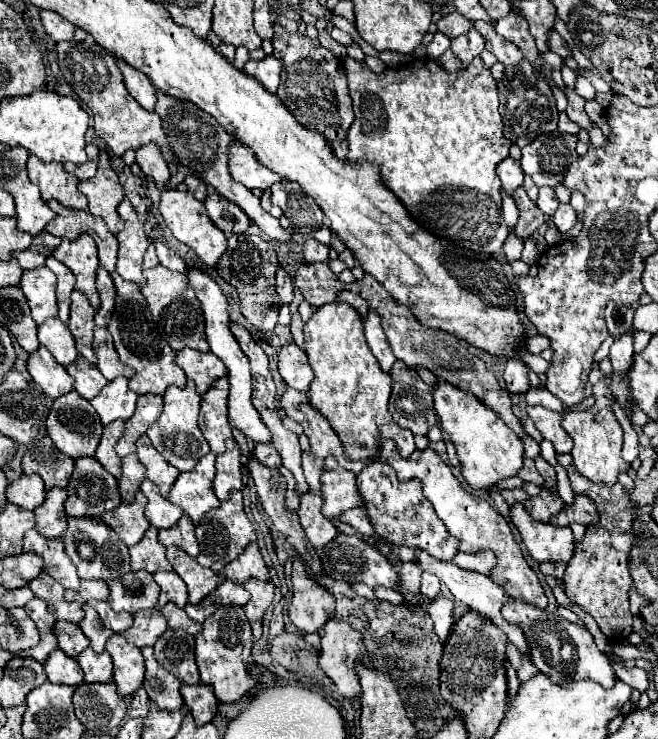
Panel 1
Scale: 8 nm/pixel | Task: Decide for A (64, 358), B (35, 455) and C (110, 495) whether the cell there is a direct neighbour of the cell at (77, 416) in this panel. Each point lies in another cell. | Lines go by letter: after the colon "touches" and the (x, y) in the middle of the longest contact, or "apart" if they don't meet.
A: apart
B: touches (58, 448)
C: touches (85, 455)

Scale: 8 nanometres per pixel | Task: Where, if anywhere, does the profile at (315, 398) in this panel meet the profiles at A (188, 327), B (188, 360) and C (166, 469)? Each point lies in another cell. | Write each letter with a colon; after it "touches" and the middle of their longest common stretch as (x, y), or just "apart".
A: apart
B: apart
C: apart

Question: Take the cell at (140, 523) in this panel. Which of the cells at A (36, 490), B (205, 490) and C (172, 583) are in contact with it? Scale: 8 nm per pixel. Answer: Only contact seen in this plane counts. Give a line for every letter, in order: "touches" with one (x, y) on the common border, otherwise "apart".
A: apart
B: apart
C: apart

